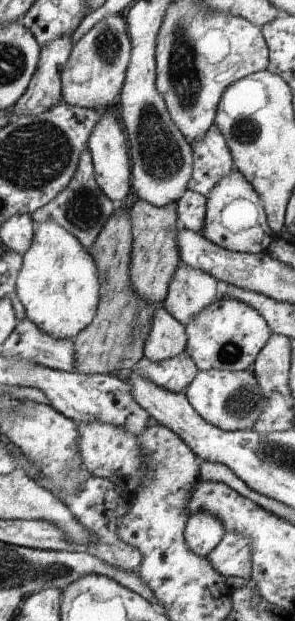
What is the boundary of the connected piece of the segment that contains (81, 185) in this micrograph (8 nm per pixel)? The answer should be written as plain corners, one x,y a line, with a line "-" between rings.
85,148
83,154
81,154
79,168
77,168
77,172
75,172
75,176
73,176
69,186
55,200
44,205
43,208
40,208
31,216
33,217
35,228
39,228
39,225
47,222
47,220
59,222
59,224
63,225
63,228
77,236
79,242
82,242
86,249
89,249
97,240
105,224
109,222
109,218
115,214
117,207
118,205
101,190
94,173
91,151

